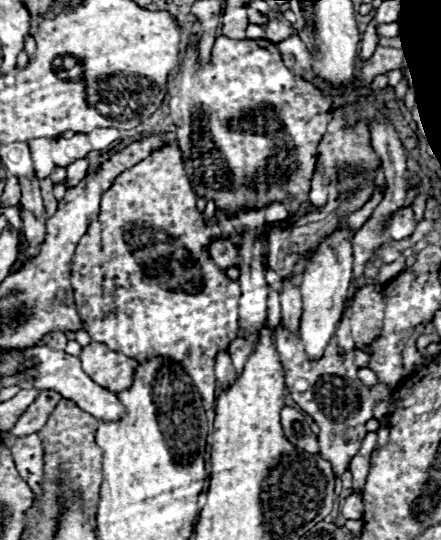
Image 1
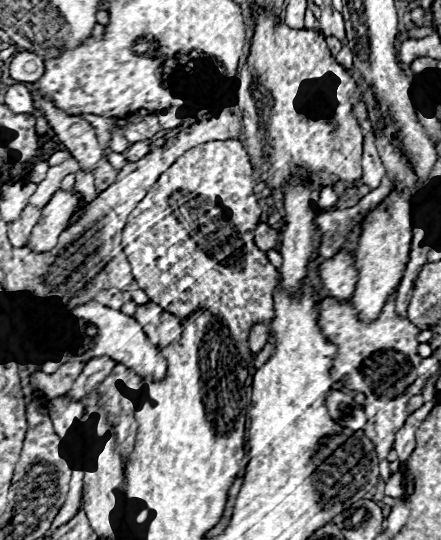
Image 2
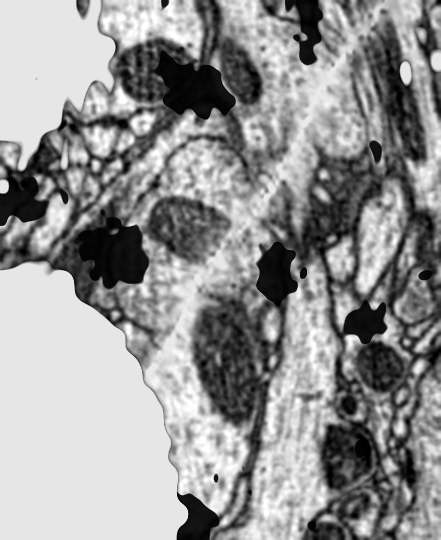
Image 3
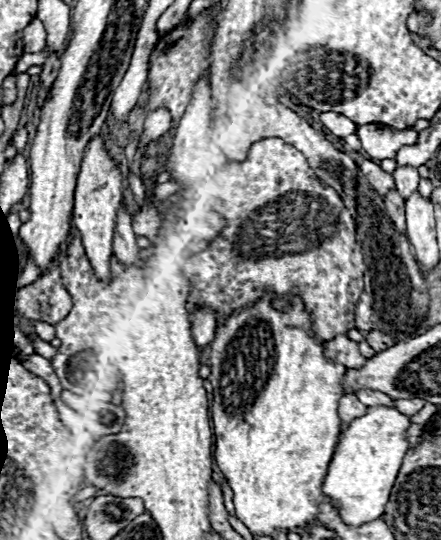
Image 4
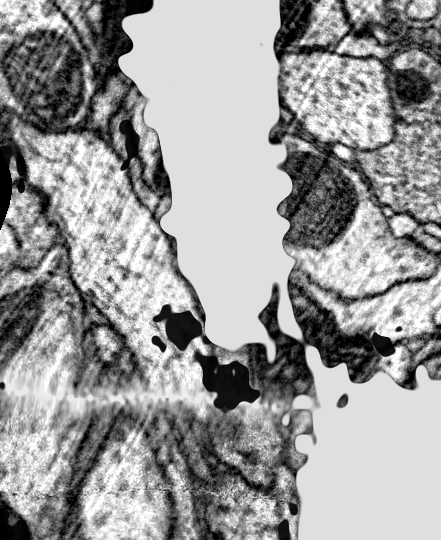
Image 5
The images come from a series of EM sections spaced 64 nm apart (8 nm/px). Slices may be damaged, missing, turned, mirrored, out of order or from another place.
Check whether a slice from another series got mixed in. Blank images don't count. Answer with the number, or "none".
5

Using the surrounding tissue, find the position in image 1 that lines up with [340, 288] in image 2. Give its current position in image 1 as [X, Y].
[292, 305]

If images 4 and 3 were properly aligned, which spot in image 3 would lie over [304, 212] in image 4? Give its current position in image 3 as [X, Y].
[169, 218]

